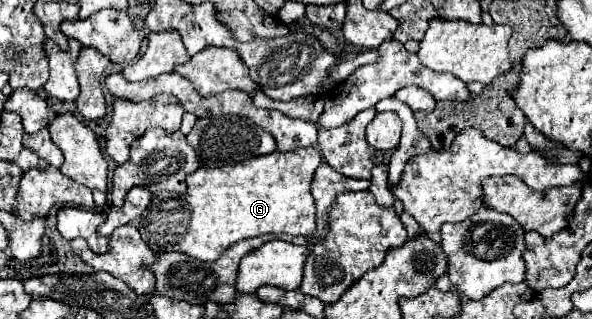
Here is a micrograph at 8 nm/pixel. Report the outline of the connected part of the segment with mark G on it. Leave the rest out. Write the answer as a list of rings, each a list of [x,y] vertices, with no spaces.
[[[293,149],[287,153],[275,151],[265,157],[253,157],[235,165],[223,167],[199,167],[187,177],[187,191],[181,195],[161,193],[155,195],[139,221],[141,239],[155,253],[183,251],[201,261],[215,261],[233,243],[265,233],[281,235],[313,235],[315,233],[315,203],[309,191],[315,169],[321,163],[321,155],[313,149]]]

